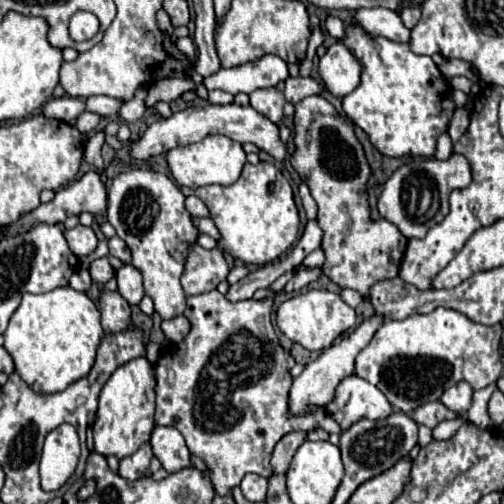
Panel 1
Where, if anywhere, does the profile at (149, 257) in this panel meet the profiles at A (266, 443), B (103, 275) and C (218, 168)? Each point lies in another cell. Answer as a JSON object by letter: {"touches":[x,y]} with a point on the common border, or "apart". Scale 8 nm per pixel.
{"A":{"touches":[185,305]},"B":"apart","C":{"touches":[174,180]}}

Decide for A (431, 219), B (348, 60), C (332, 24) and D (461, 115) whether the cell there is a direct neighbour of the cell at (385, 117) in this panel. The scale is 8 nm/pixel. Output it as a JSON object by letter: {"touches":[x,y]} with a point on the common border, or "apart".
{"A":{"touches":[421,157]},"B":{"touches":[357,61]},"C":{"touches":[343,33]},"D":{"touches":[451,119]}}

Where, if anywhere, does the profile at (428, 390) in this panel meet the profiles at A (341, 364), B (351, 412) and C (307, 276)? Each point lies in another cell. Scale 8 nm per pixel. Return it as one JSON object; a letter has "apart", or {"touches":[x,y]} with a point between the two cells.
{"A":{"touches":[366,345]},"B":{"touches":[376,387]},"C":"apart"}

